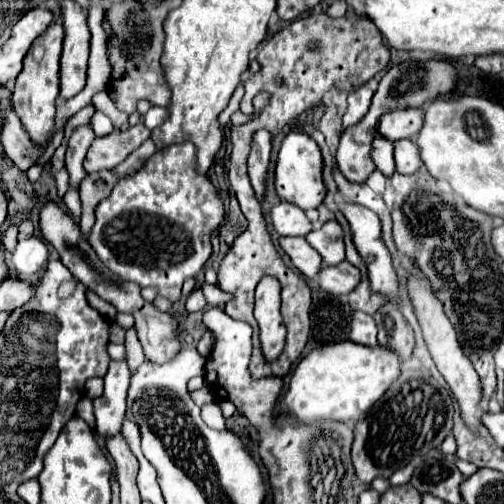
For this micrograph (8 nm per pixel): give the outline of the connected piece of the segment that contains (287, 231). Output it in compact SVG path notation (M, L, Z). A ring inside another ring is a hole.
M280 202L272 208L272 224L280 236L306 236L312 230L306 212L290 202Z

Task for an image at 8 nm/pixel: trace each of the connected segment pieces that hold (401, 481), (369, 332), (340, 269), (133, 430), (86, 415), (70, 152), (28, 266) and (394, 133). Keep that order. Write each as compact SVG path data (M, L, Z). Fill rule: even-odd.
M407 464L402 468L398 468L394 474L390 477L390 484L391 486L400 486L407 484L414 472L414 467L411 464Z
M354 312L352 316L352 330L350 330L350 340L366 346L376 344L376 324L374 318L366 312Z
M344 260L338 266L324 266L318 276L318 284L328 294L348 294L358 286L360 278L360 270Z
M124 420L122 425L122 434L126 438L126 442L130 444L130 450L134 456L140 454L140 434L138 434L138 426L134 422L128 422Z
M84 397L78 402L76 415L84 419L84 421L87 422L92 431L95 430L96 421L94 416L93 401L90 398Z
M92 124L78 126L74 130L74 134L70 136L68 150L66 150L66 168L70 172L70 184L80 184L82 178L86 176L86 170L82 168L82 162L84 162L86 150L92 144L94 138L96 138L96 134L92 130Z
M36 236L20 238L18 246L12 254L12 264L20 276L36 274L44 266L46 260L48 260L48 248L46 248L44 240L36 238Z
M420 108L408 110L392 110L380 118L380 134L392 142L410 138L414 140L424 124L424 112Z

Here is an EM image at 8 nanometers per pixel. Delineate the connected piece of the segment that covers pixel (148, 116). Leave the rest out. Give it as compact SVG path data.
M154 106L154 108L150 108L150 110L144 114L144 124L152 130L154 126L162 124L164 118L168 118L168 110L166 110L166 108L160 108L160 106Z

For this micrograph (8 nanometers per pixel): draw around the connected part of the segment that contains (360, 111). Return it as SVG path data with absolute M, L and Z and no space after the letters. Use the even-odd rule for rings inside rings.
M360 86L352 94L348 94L348 112L342 118L344 128L358 124L366 116L370 108L370 100L372 100L372 90L368 90L366 86Z

